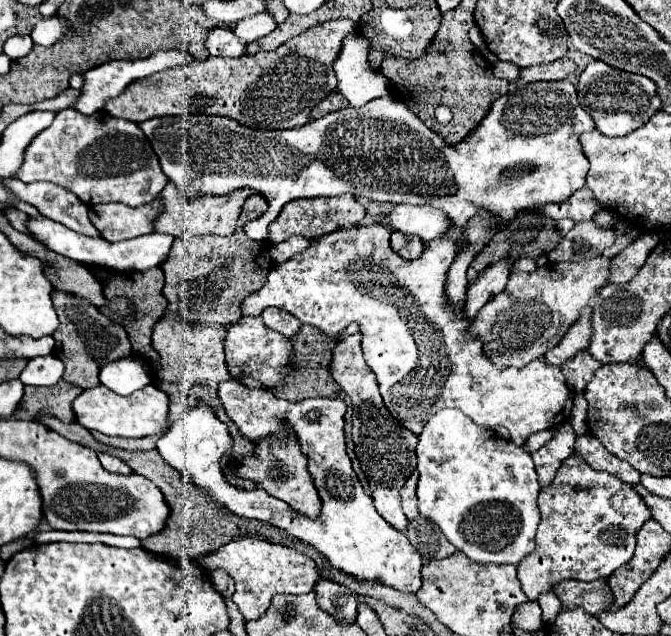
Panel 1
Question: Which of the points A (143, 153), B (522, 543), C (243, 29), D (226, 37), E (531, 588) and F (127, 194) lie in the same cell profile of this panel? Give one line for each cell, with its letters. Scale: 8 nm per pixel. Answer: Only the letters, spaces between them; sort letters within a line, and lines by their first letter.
A F
B
C
D
E

